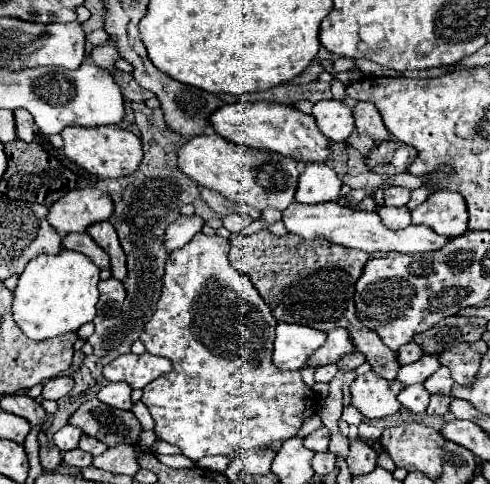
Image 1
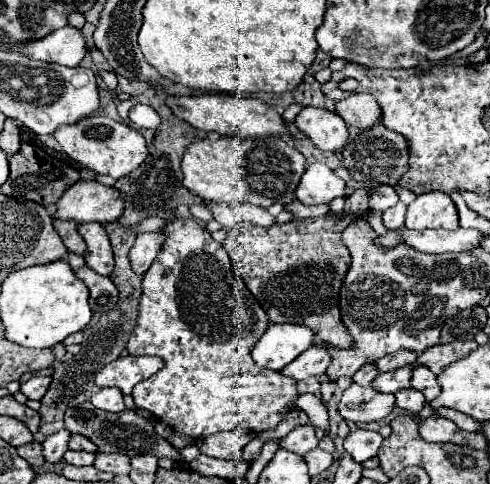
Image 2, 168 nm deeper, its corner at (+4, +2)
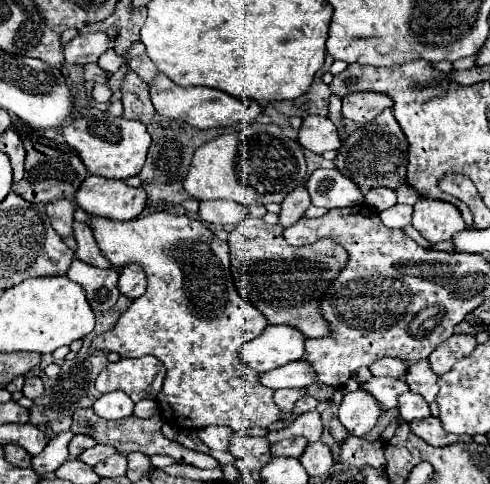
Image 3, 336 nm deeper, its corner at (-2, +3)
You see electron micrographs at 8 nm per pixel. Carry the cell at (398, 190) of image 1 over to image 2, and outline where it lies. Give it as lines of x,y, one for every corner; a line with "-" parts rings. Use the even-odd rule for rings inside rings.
376,186
376,188
372,188
368,210
380,210
382,212
382,210
394,206
396,202
398,202
398,194
394,192
394,188
390,188
390,186

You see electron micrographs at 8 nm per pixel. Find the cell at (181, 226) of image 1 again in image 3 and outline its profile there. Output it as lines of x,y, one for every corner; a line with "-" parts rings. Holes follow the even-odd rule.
126,265
120,273
120,281
118,281
118,289
120,293
136,299
146,291
146,277
144,277
144,269
142,265

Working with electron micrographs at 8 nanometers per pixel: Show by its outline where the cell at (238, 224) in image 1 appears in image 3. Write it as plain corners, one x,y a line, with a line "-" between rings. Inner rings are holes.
202,201
200,203
200,217
206,223
226,225
226,223
240,223
246,215
244,207
236,205
234,201

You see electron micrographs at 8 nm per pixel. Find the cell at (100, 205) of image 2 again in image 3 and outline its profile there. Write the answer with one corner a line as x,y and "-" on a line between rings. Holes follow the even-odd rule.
90,175
74,195
80,209
112,221
136,219
146,207
146,191
128,187
124,181

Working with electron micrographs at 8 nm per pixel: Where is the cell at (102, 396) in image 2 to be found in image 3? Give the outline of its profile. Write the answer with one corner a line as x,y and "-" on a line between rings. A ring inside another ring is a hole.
112,391
112,393
102,395
102,397
92,405
92,409
94,409
96,415
100,415
102,419
124,419
124,417
130,417
130,415
132,415
134,403
132,403
132,399
128,399
124,393

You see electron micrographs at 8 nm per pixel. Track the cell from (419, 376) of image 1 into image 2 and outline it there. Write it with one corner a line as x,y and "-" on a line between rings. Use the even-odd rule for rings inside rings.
404,366
402,370
378,374
378,376
374,378
372,386
374,386
376,392
382,392
382,394
396,394
396,390
410,388
410,370
412,370
412,366

